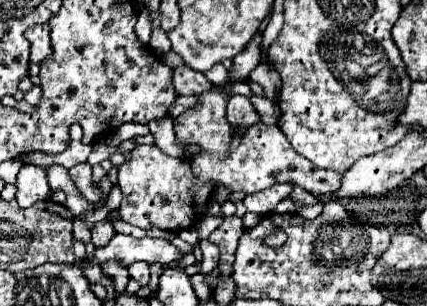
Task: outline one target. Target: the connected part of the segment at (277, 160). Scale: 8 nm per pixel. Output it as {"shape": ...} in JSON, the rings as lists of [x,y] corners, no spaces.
{"shape":[[[212,87],[212,91],[200,97],[200,103],[194,109],[174,117],[176,143],[182,147],[196,143],[202,147],[200,155],[176,159],[162,153],[156,145],[136,145],[130,151],[130,159],[118,167],[118,183],[122,189],[122,221],[142,229],[158,227],[180,231],[194,227],[204,215],[206,199],[210,197],[212,189],[219,185],[246,195],[266,189],[274,183],[298,185],[314,195],[330,195],[340,187],[342,175],[336,171],[322,171],[298,155],[282,131],[278,131],[278,125],[252,125],[244,133],[238,149],[229,153],[232,127],[226,121],[226,99],[226,93],[220,93],[218,87]]]}

